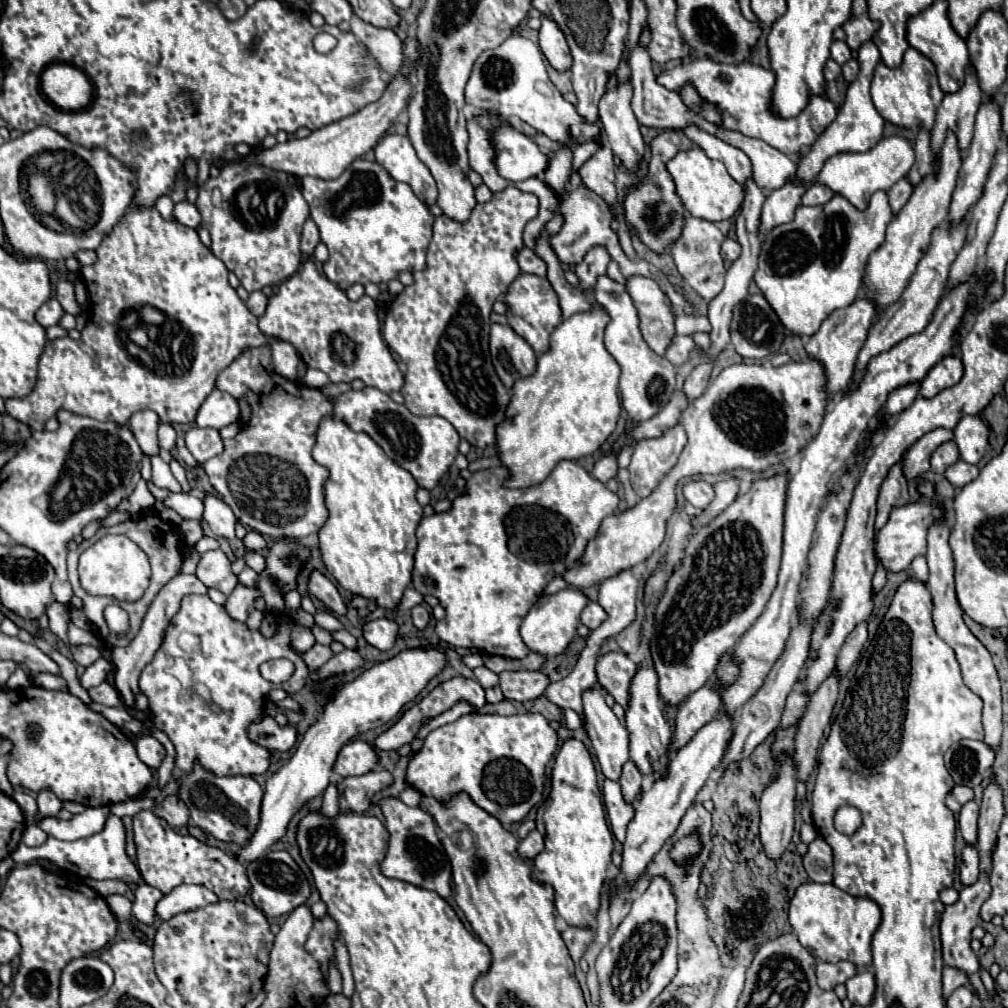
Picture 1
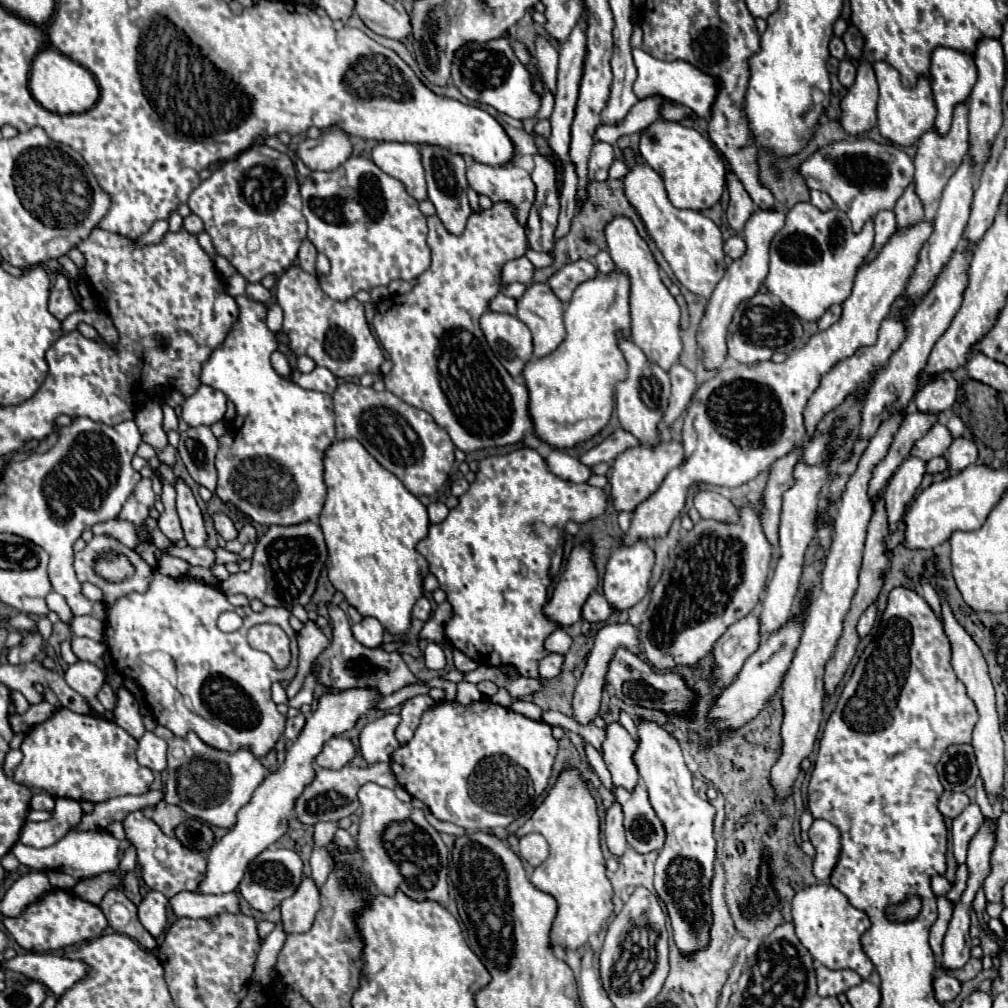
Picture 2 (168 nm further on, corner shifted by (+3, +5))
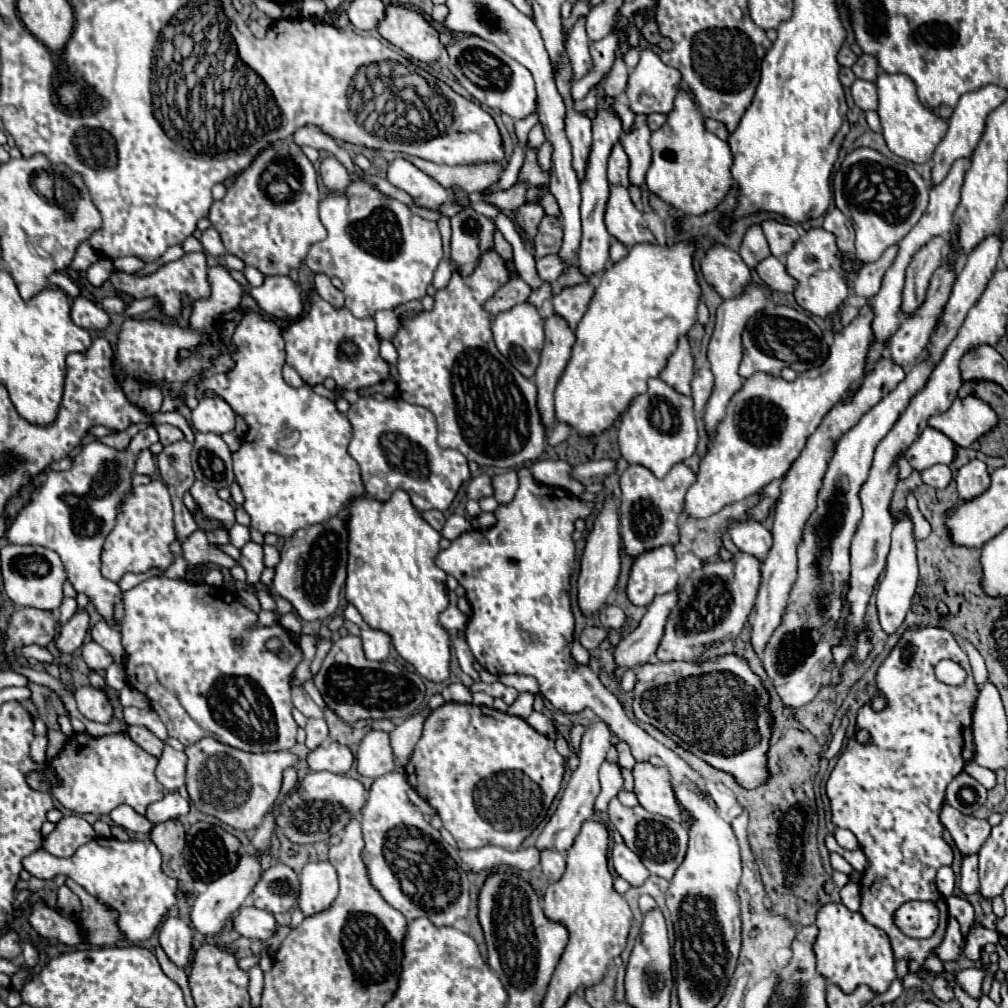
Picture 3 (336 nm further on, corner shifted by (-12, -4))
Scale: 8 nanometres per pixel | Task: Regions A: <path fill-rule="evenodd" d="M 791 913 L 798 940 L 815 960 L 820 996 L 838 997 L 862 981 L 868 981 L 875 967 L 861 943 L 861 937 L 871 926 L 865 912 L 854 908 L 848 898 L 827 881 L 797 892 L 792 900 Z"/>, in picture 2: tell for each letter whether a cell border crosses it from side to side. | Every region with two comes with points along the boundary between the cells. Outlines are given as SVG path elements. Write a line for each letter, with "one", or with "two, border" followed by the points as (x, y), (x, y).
A: two, border (816, 964), (819, 962), (830, 969), (853, 969), (863, 980)

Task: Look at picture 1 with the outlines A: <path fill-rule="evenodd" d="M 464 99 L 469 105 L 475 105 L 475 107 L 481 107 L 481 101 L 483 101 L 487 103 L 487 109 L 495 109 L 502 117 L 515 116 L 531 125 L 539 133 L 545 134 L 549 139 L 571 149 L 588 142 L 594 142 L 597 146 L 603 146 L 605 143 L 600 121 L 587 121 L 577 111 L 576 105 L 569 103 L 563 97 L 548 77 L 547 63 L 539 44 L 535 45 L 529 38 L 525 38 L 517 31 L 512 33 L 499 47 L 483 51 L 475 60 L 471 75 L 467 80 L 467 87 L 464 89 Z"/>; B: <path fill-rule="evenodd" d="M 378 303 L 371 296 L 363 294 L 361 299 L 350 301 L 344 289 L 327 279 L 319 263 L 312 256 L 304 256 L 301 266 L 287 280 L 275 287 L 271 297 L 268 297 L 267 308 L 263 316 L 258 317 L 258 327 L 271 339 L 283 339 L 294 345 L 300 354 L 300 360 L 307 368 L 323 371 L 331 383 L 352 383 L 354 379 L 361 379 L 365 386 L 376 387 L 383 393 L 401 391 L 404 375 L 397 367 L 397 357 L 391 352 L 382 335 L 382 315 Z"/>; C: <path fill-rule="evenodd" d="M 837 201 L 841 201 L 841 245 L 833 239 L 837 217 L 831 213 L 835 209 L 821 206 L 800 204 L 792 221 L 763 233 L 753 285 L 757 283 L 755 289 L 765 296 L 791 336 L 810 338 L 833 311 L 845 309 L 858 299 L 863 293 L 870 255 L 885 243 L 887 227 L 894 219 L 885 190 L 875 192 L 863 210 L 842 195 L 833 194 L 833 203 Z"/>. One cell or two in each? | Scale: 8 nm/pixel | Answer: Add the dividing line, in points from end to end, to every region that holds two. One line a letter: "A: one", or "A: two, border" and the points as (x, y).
A: one
B: one
C: one

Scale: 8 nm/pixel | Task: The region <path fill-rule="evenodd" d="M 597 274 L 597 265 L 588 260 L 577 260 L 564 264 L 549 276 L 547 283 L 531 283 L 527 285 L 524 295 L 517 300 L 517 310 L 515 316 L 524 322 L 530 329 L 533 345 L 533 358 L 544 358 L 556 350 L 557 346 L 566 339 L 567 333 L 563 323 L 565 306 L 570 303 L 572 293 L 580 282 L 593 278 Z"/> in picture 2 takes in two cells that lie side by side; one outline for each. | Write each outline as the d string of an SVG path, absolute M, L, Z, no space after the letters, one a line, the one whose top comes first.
M577 260L564 264L559 270L556 270L552 276L549 276L547 283L549 289L566 306L572 299L572 293L580 282L585 279L593 278L597 274L597 265L588 260Z
M548 283L527 285L524 295L517 300L515 316L530 329L533 358L544 358L566 339L563 323L565 306L549 289Z

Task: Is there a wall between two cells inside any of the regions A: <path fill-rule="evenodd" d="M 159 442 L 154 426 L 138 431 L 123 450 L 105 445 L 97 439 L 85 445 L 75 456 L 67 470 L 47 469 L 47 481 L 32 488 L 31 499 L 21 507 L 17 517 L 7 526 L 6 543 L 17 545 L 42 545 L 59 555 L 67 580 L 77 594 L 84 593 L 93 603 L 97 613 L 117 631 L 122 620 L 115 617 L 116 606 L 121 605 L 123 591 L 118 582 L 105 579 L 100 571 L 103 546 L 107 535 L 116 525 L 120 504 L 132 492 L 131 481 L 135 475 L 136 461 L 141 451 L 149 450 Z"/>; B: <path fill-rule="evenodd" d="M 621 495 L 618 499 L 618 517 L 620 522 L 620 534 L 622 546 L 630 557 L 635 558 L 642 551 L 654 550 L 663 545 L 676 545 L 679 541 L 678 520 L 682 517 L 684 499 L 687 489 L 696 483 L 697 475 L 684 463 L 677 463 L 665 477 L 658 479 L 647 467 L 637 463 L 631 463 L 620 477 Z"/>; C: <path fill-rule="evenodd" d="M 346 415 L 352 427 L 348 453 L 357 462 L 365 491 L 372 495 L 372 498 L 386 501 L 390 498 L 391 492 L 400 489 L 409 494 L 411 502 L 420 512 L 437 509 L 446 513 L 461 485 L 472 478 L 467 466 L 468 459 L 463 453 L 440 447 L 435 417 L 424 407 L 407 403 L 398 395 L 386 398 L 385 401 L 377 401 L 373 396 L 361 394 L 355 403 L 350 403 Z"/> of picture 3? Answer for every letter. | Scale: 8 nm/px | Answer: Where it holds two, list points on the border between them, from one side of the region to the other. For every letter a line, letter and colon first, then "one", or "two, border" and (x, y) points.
A: one
B: one
C: one

